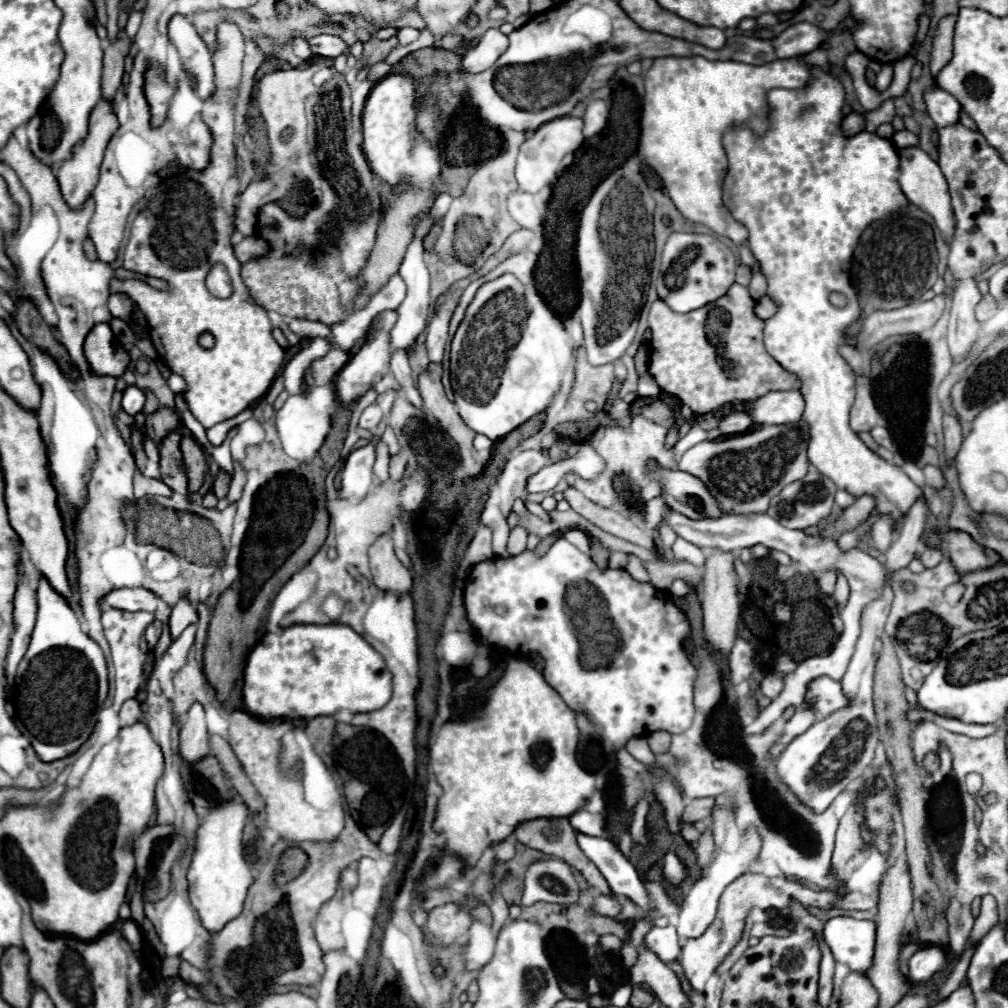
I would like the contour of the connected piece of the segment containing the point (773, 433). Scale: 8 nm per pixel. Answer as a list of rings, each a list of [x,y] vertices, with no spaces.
[[[799,420],[799,424],[759,426],[719,442],[699,442],[681,456],[679,470],[699,478],[711,496],[715,496],[721,512],[765,514],[771,498],[787,484],[801,480],[809,470],[807,422]]]

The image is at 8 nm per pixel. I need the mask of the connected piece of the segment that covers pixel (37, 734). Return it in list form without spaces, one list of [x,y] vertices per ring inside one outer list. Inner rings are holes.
[[[43,576],[39,578],[37,604],[39,610],[33,638],[15,676],[15,706],[19,708],[17,718],[29,730],[23,734],[31,738],[37,756],[51,762],[73,754],[89,738],[97,722],[97,712],[107,698],[107,664],[101,648],[81,630],[67,600],[63,600]]]

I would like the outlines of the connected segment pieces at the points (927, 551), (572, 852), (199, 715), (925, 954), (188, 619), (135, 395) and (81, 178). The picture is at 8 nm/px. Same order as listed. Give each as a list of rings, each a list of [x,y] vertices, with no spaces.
[[[923,546],[919,560],[925,568],[935,568],[941,560],[943,560],[943,552],[939,548],[931,548],[931,546]]]
[[[537,818],[537,820],[529,820],[529,822],[519,824],[513,834],[515,834],[515,838],[517,838],[521,844],[525,844],[525,846],[529,846],[529,848],[535,848],[535,850],[539,850],[539,852],[543,852],[543,854],[547,854],[547,856],[555,856],[555,858],[561,858],[563,862],[567,862],[573,870],[581,872],[581,876],[587,880],[587,884],[589,884],[591,888],[597,888],[601,894],[607,894],[607,896],[617,898],[617,896],[611,892],[607,880],[603,880],[603,874],[595,868],[595,864],[591,864],[591,860],[587,860],[587,856],[585,856],[585,854],[581,852],[581,848],[577,846],[575,830],[573,830],[573,826],[569,824],[567,818]]]
[[[195,702],[189,708],[187,720],[181,728],[181,756],[189,764],[195,764],[207,754],[209,754],[209,734],[207,734],[205,710],[199,702]]]
[[[923,946],[909,960],[909,982],[927,984],[929,978],[947,962],[947,954],[941,946]]]
[[[183,596],[171,612],[171,620],[169,620],[169,628],[171,628],[171,638],[177,638],[189,624],[197,624],[199,616],[197,616],[197,606]]]
[[[127,386],[121,404],[123,404],[123,408],[125,408],[125,412],[129,416],[135,416],[135,414],[141,412],[141,408],[145,404],[145,392],[141,388],[137,388],[137,386]]]
[[[99,100],[99,104],[91,110],[87,136],[83,140],[79,140],[79,144],[75,144],[71,160],[63,160],[63,164],[59,164],[59,168],[55,172],[55,176],[61,184],[63,198],[67,200],[67,204],[71,208],[81,208],[81,204],[91,196],[91,192],[97,184],[97,178],[99,178],[99,166],[103,160],[103,152],[105,152],[105,148],[117,128],[119,128],[119,122],[117,122],[117,114],[113,110],[113,104],[107,104],[107,100]]]

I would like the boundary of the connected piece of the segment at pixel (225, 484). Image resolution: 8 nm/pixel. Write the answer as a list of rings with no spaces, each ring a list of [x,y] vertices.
[[[221,470],[219,472],[219,476],[217,476],[217,480],[215,480],[215,496],[217,498],[225,498],[225,494],[227,494],[227,490],[229,490],[229,476]]]

